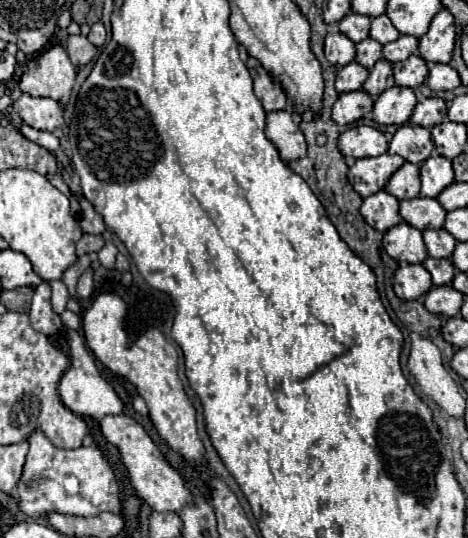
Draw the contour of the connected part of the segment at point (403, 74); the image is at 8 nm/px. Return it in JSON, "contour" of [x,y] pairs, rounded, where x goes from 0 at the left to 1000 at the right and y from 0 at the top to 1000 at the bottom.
{"contour":[[[880,100],[872,112],[842,119],[842,145],[850,160],[889,164],[910,152],[915,134],[919,130],[915,130],[910,112],[902,112],[893,100]]]}

